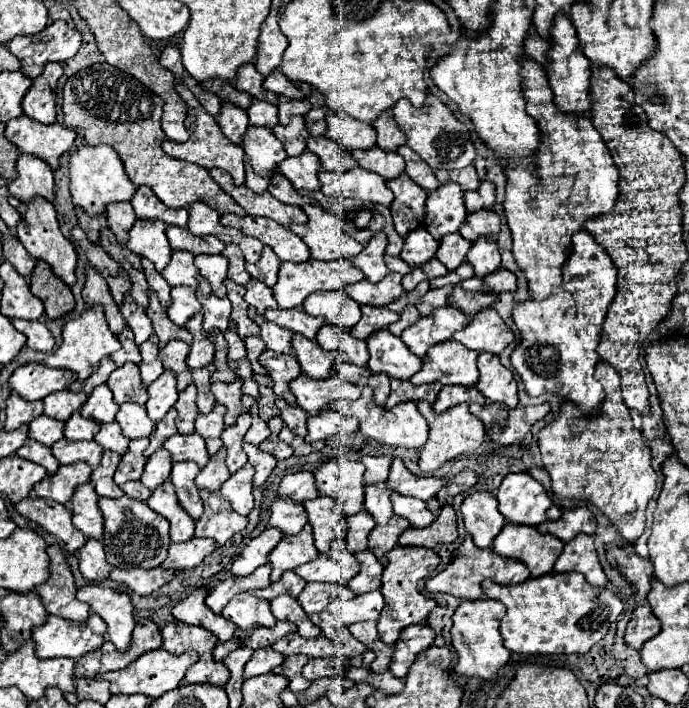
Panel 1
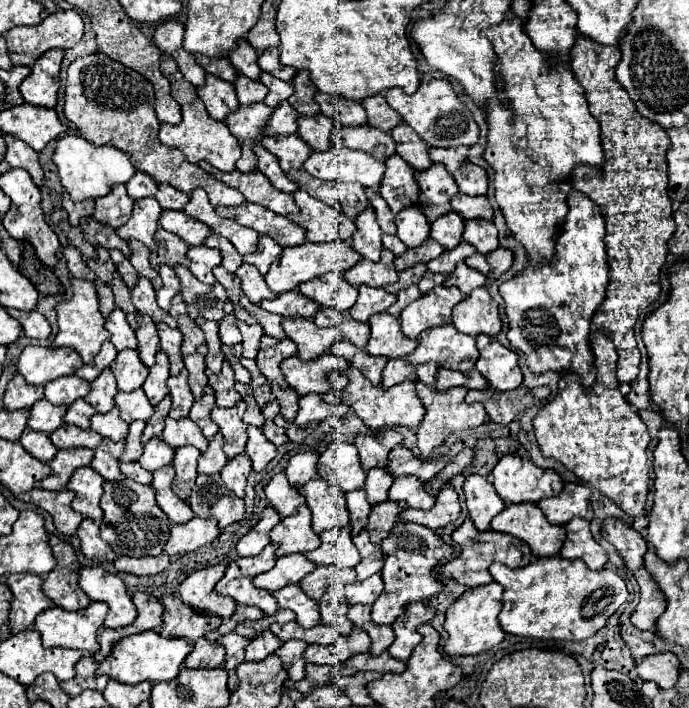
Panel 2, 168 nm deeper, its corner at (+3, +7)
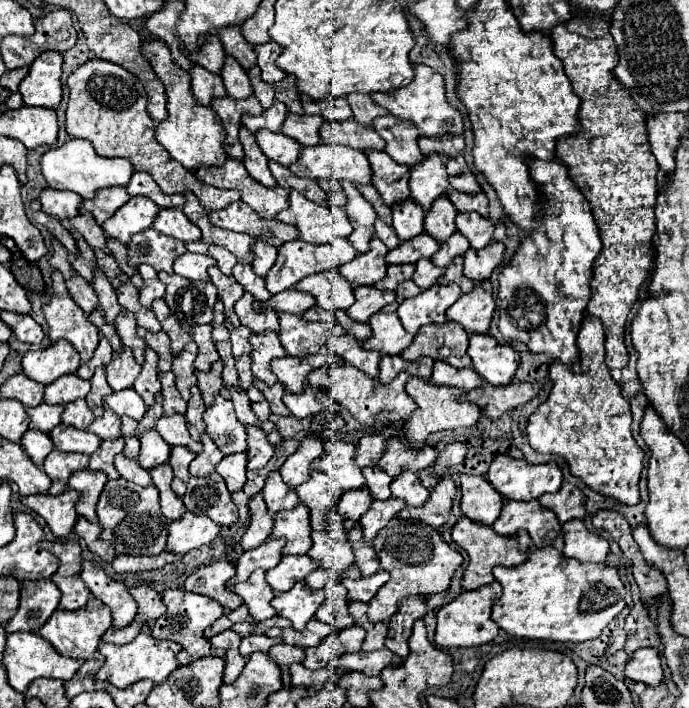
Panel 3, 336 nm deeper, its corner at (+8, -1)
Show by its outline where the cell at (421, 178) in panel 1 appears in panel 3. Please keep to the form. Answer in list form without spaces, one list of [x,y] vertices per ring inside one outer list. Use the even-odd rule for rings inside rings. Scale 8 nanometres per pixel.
[[[383,116],[381,120],[373,122],[377,134],[387,142],[385,152],[399,164],[405,164],[409,168],[421,164],[425,158],[419,150],[417,138],[419,132],[415,132],[413,124],[405,124],[405,120],[397,120],[395,116]]]

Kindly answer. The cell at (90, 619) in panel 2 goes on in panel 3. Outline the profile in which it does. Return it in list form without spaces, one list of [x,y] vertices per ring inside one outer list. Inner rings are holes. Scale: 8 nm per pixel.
[[[93,598],[89,600],[81,610],[75,610],[75,612],[67,612],[67,610],[55,610],[53,616],[41,626],[39,630],[39,636],[45,638],[61,656],[69,656],[69,658],[79,658],[79,660],[99,660],[101,654],[99,654],[99,642],[101,642],[101,636],[107,628],[111,628],[111,612],[109,608]]]

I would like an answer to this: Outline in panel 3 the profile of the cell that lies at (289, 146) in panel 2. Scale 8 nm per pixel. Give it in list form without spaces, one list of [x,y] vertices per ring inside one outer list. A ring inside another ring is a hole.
[[[257,132],[255,134],[257,144],[261,148],[261,152],[271,160],[277,162],[281,166],[291,166],[301,152],[301,146],[285,136],[285,134],[275,134],[275,132]]]

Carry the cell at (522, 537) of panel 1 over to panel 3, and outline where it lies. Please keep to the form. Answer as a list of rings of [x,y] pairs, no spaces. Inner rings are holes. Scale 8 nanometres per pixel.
[[[507,500],[503,504],[501,516],[491,528],[495,532],[501,532],[501,536],[515,536],[517,530],[527,530],[535,548],[543,548],[549,544],[547,534],[551,530],[557,536],[561,534],[561,526],[555,514],[541,508],[537,500],[531,500],[529,504],[517,504],[515,500]]]

